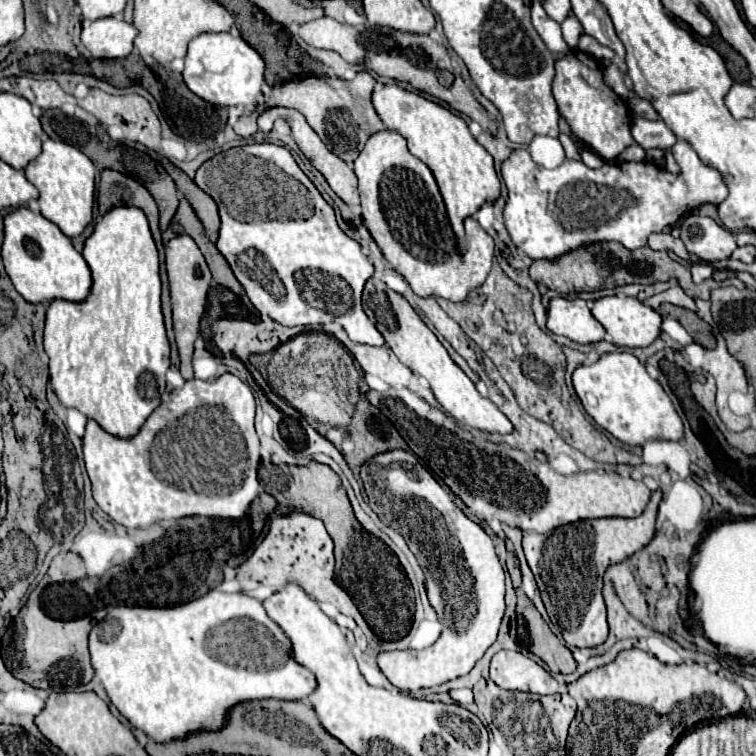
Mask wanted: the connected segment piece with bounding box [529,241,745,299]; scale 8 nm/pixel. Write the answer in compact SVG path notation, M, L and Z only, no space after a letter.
M593 243L585 245L573 253L567 253L565 257L559 257L557 261L535 261L529 269L529 275L535 283L545 285L547 289L553 289L561 295L567 293L583 293L583 291L597 291L597 289L613 289L619 285L629 285L629 283L639 283L639 285L653 285L659 281L669 281L675 279L687 295L693 299L709 299L711 289L715 287L725 287L733 285L737 289L743 289L745 283L739 279L727 279L727 281L713 281L707 279L701 285L695 285L691 281L691 273L687 265L681 265L679 261L673 261L667 251L653 251L651 247L641 247L635 251L625 249L621 243Z

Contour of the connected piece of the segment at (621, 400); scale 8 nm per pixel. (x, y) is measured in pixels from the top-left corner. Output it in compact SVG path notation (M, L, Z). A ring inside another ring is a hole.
M605 353L593 365L577 367L573 373L573 385L585 411L621 443L643 447L645 443L657 439L683 439L683 421L671 399L633 353Z

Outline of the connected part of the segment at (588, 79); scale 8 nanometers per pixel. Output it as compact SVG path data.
M569 51L555 61L555 69L557 75L553 81L553 97L557 101L561 117L569 123L573 135L589 149L593 149L601 159L617 159L629 145L635 143L629 133L631 117L625 101L605 85L601 65L583 51Z

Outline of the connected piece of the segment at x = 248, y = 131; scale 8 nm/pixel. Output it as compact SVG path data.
M257 113L239 117L239 121L235 123L235 127L233 127L233 129L235 129L235 133L237 133L239 137L245 137L245 139L253 137L253 135L257 133Z

